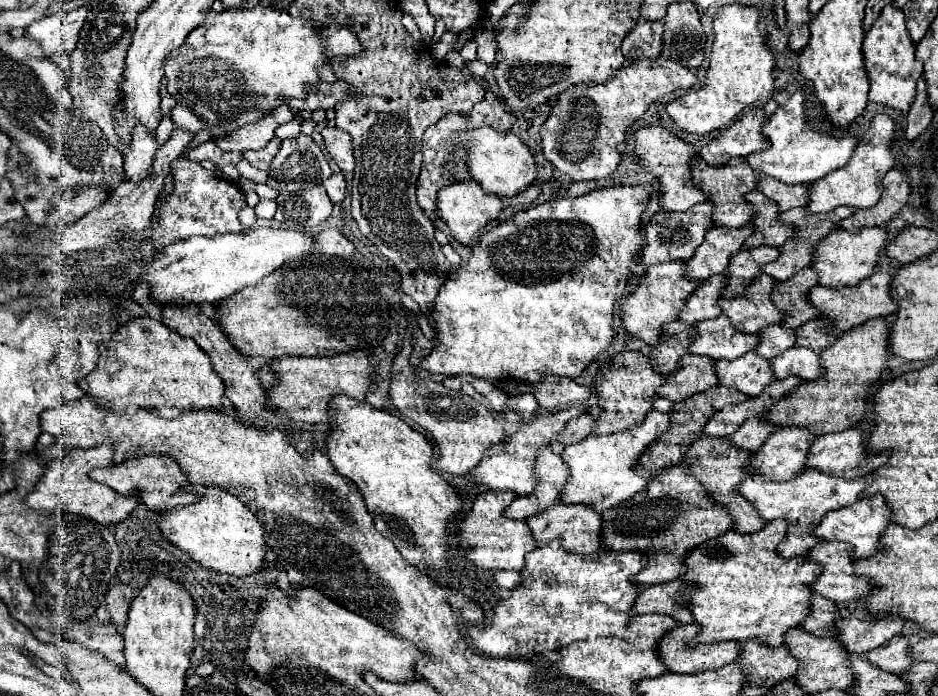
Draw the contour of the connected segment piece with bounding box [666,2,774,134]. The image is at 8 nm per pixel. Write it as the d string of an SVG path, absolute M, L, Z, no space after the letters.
M736 2L718 10L714 46L710 52L710 64L704 84L700 86L700 90L690 90L666 104L668 116L680 130L688 134L708 134L712 130L728 128L730 122L734 122L746 106L758 100L772 98L774 54L766 48L764 38L758 32L758 18L760 12L756 8Z

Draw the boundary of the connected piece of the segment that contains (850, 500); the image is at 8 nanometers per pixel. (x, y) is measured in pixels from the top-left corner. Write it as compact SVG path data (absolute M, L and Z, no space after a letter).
M804 470L802 474L798 474L796 478L786 480L786 482L772 482L772 480L762 478L762 476L746 478L738 486L738 494L744 496L758 510L758 514L764 520L782 518L782 520L788 522L786 538L784 538L784 542L778 544L776 552L782 558L794 558L794 556L804 556L814 544L820 542L818 538L814 538L810 534L810 528L814 528L826 512L842 508L846 504L854 504L858 500L858 494L868 486L870 480L872 480L872 476L862 476L862 478L856 478L856 480L844 480L844 478L826 476L818 470Z

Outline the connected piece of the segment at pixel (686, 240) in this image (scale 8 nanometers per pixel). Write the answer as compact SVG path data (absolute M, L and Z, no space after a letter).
M700 202L686 212L656 212L650 222L646 224L646 238L644 238L644 248L640 252L640 262L646 266L654 266L660 262L670 262L670 260L690 260L696 248L702 244L704 234L708 228L712 228L712 204L710 202Z

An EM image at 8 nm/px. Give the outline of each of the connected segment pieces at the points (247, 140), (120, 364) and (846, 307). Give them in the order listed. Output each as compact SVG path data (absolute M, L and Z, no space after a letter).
M286 104L278 106L274 112L262 116L258 122L246 124L238 130L234 130L234 134L228 134L226 138L218 138L218 146L222 150L262 150L272 138L274 138L274 130L284 124L290 122L294 118L294 110L290 110Z
M142 316L118 326L100 352L96 368L78 382L98 406L124 414L134 414L138 408L154 408L164 418L174 418L188 410L226 412L222 408L224 386L214 374L206 352L158 320Z
M874 272L870 278L864 278L856 286L848 286L848 288L814 286L808 292L808 302L814 304L814 308L818 310L818 318L830 318L830 320L836 322L834 330L846 332L846 330L850 330L854 326L860 326L866 320L884 318L884 316L894 312L896 304L890 300L890 286L888 286L890 280L892 280L892 274Z

